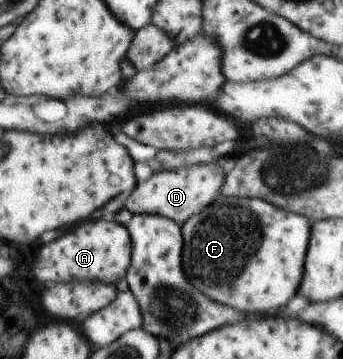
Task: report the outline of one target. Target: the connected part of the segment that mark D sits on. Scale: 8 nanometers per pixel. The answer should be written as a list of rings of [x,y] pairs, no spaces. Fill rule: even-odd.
[[[218,163],[192,164],[177,170],[156,172],[145,183],[133,188],[126,201],[126,209],[132,215],[156,214],[182,225],[188,218],[204,211],[204,207],[216,201],[224,182],[225,174]]]

